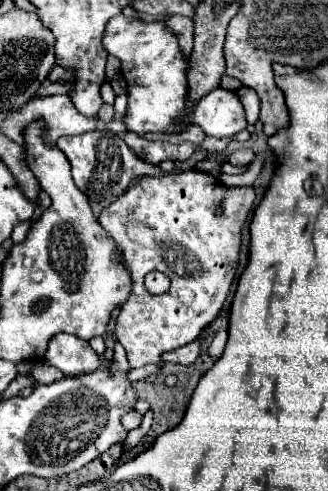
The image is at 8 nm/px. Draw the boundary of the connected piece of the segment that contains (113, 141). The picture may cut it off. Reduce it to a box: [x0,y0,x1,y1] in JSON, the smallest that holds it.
[56,126,168,200]

